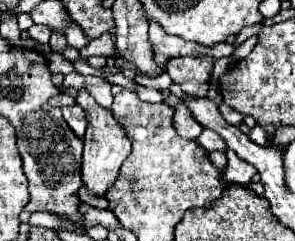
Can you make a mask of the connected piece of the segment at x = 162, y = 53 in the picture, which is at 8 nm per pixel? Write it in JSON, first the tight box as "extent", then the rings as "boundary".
{"extent":[149,22,233,68],"boundary":[[[149,22],[149,42],[155,52],[155,62],[163,68],[167,58],[175,56],[211,56],[211,58],[223,58],[229,56],[233,46],[231,44],[215,44],[215,46],[199,46],[195,42],[187,42],[183,38],[175,38],[167,34],[157,22]]]}

